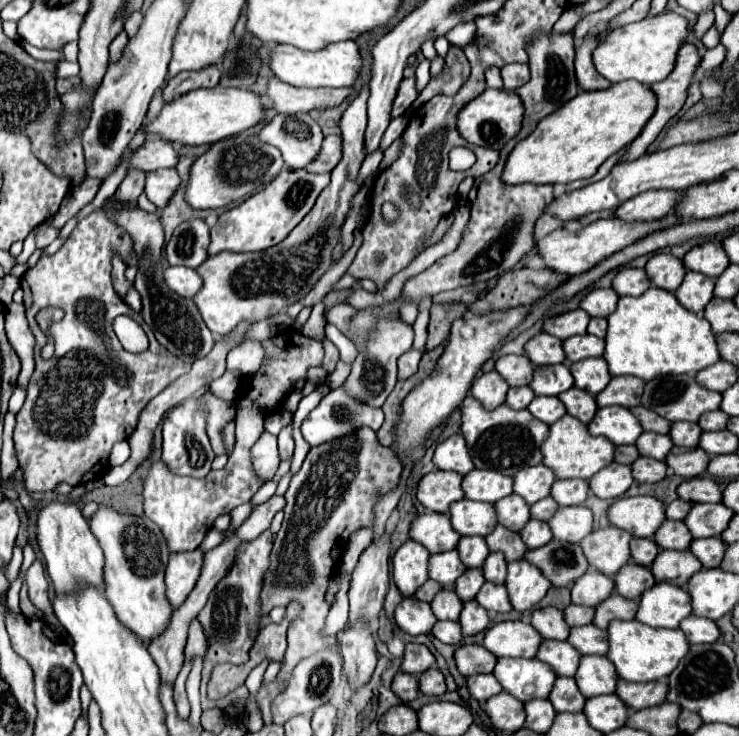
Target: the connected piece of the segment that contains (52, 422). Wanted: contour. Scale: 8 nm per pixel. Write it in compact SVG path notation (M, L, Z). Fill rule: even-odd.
M104 210L92 212L88 218L80 220L74 228L72 236L64 242L64 246L56 254L44 254L36 266L26 270L20 284L24 290L24 306L26 306L26 318L30 322L30 328L36 332L36 314L44 308L62 308L64 318L52 326L52 336L56 342L54 358L44 360L40 356L42 344L36 342L36 370L28 386L28 396L22 406L22 410L16 414L16 430L14 430L14 442L16 442L16 454L24 478L24 488L28 492L44 492L54 488L60 482L68 482L70 486L80 486L90 480L102 478L110 464L108 456L116 442L130 438L138 424L138 416L144 410L144 406L158 396L170 382L174 382L178 376L186 374L190 370L190 364L180 360L178 356L172 356L162 344L156 342L152 329L146 324L140 313L132 312L132 308L120 300L116 290L112 288L112 252L122 252L126 260L132 256L132 238L112 220L106 220ZM128 314L135 319L148 335L149 347L142 354L130 354L122 348L118 342L112 322L116 316Z

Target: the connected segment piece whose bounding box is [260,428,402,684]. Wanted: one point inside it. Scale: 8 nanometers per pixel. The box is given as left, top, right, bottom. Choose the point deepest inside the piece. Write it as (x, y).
(327, 497)

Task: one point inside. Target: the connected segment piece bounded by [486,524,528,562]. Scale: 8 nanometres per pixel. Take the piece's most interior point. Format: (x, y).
(503, 540)

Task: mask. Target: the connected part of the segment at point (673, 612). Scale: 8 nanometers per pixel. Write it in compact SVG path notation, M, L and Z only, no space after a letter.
M662 582L640 596L636 620L652 628L678 628L680 620L690 616L692 604L684 588Z

